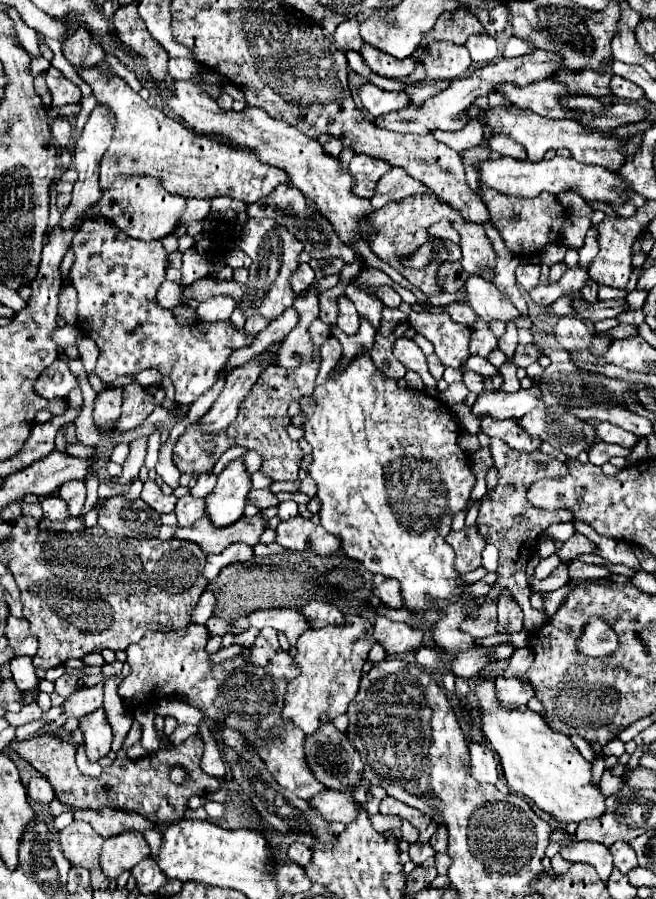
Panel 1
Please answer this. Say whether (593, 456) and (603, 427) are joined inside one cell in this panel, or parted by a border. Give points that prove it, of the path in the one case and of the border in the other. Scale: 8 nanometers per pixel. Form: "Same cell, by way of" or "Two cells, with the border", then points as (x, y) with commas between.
Two cells, with the border (597, 439), (603, 440), (608, 444), (617, 444), (618, 446), (623, 446), (624, 448), (630, 449)

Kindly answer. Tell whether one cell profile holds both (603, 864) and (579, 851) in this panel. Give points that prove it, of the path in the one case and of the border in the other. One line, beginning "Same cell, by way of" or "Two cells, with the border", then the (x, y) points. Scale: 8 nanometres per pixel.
Same cell, by way of (591, 855)

